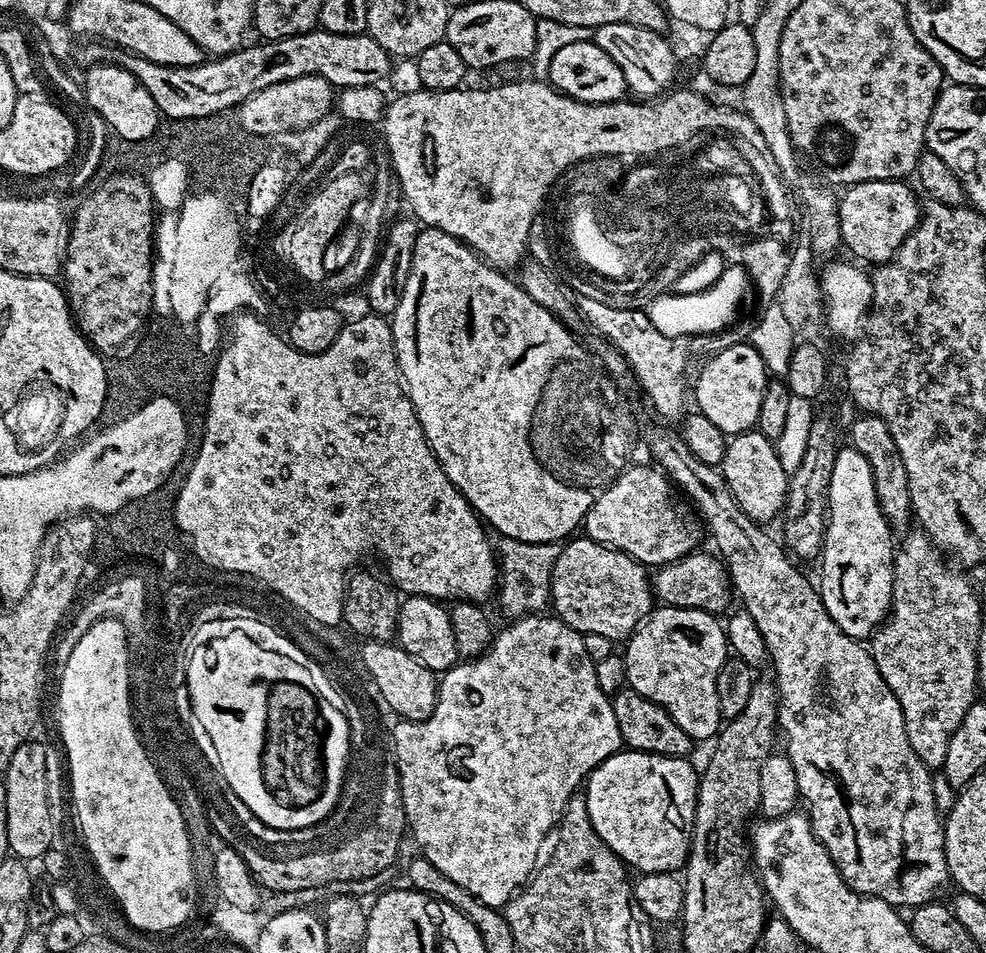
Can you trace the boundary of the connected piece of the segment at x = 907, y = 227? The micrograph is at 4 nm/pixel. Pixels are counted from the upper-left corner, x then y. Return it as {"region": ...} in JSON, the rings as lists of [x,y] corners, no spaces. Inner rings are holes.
{"region":[[[904,180],[858,182],[843,189],[840,197],[841,238],[843,247],[857,256],[857,261],[875,266],[886,263],[906,242],[922,215],[917,193]],[[916,195],[916,196],[915,196]]]}

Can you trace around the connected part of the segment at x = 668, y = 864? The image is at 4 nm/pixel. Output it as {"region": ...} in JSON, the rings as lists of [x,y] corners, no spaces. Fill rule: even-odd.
{"region":[[[621,750],[602,761],[588,777],[586,799],[590,822],[594,822],[594,830],[598,830],[598,838],[602,838],[605,849],[629,869],[637,868],[637,873],[640,874],[675,873],[676,868],[683,869],[687,864],[688,852],[692,849],[698,787],[698,768],[692,762],[688,758],[670,758],[649,752]]]}

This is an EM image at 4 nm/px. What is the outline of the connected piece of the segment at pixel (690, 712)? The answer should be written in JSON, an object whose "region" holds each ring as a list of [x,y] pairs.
{"region":[[[653,607],[623,645],[627,687],[650,698],[693,742],[711,741],[722,727],[718,706],[718,670],[730,656],[726,628],[711,612],[693,608]]]}

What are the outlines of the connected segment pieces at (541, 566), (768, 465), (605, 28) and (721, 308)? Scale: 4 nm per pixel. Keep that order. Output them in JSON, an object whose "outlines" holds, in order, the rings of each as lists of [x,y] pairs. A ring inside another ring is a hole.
{"outlines":[[[[509,536],[495,541],[498,561],[498,600],[509,621],[523,616],[539,616],[549,611],[552,603],[552,575],[561,545],[557,542],[518,542]]],[[[759,430],[743,432],[729,439],[722,471],[734,498],[757,524],[767,525],[767,520],[776,515],[779,517],[785,511],[790,474],[782,470],[782,462],[778,462],[775,443],[767,440]]],[[[610,22],[594,30],[594,43],[606,50],[610,58],[614,58],[618,70],[622,70],[624,77],[629,80],[628,92],[636,98],[659,98],[673,87],[676,52],[668,38],[665,33],[655,32],[646,26],[634,26],[630,22]]],[[[740,264],[727,265],[720,278],[712,286],[698,293],[677,293],[658,295],[647,307],[648,317],[656,330],[675,340],[715,334],[729,327],[739,315],[738,308],[747,292],[750,281],[746,269]]]]}

